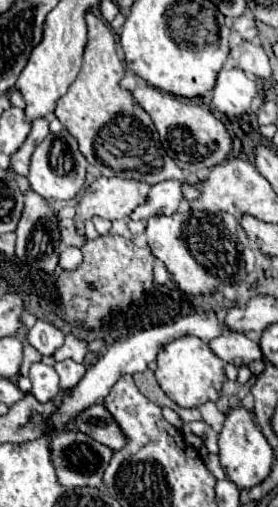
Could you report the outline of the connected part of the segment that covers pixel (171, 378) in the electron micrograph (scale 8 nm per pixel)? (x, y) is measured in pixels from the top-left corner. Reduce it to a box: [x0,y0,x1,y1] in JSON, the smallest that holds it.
[156,336,226,408]

